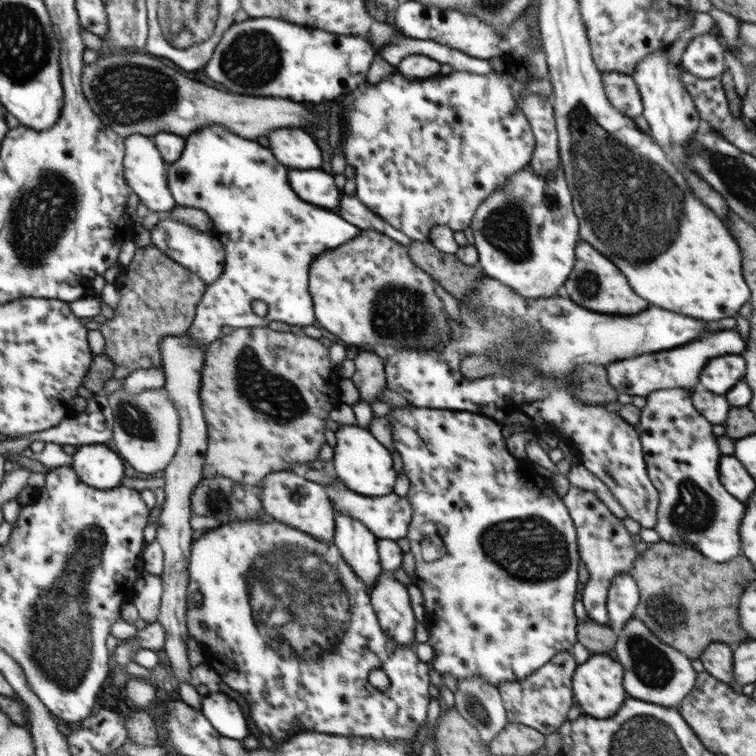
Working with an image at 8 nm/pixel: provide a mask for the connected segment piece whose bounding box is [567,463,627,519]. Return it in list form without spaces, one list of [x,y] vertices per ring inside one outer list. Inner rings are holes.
[[[574,463],[570,468],[567,478],[573,486],[578,486],[582,490],[588,490],[588,492],[594,492],[598,496],[599,500],[604,502],[604,505],[618,518],[624,519],[627,515],[624,507],[616,500],[610,488],[600,480],[597,476],[594,476],[590,470],[588,470],[583,464]]]

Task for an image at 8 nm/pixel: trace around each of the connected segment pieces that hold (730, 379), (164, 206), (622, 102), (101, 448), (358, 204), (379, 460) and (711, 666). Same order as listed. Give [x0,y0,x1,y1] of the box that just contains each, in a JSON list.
[[700,354,745,395],[124,134,177,214],[602,72,643,118],[70,443,126,490],[336,191,413,247],[331,426,398,497],[700,642,742,693]]

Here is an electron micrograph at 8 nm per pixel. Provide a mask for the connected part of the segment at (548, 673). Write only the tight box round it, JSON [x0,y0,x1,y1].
[499,650,576,736]

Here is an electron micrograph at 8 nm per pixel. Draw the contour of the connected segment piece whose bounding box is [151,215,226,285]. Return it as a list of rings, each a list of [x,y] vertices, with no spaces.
[[[172,217],[162,218],[159,224],[156,224],[152,233],[152,243],[156,249],[159,249],[165,256],[178,262],[180,265],[195,272],[195,274],[207,285],[217,282],[217,279],[224,271],[225,249],[222,247],[222,241],[211,232],[201,232],[188,224],[183,224]]]

